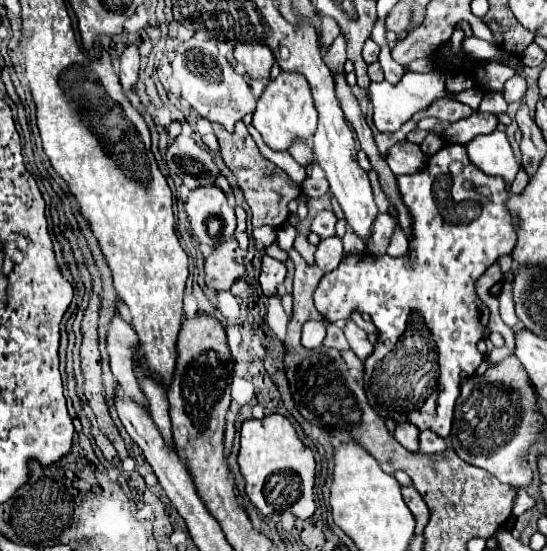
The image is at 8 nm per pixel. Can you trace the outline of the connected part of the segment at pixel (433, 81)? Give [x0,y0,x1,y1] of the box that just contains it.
[368,70,484,132]

